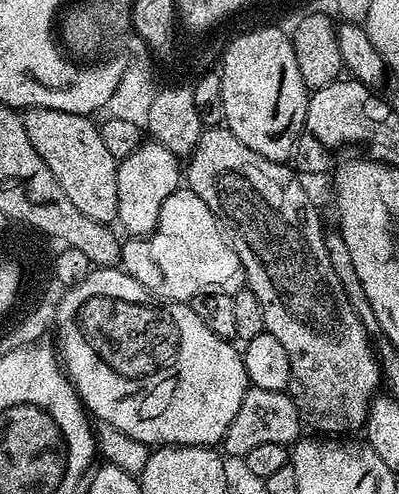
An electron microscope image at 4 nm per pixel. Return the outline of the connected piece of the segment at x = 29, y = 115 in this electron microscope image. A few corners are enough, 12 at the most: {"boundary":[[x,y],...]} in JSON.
{"boundary":[[23,114],[34,151],[94,221],[118,211],[117,161],[91,116]]}

